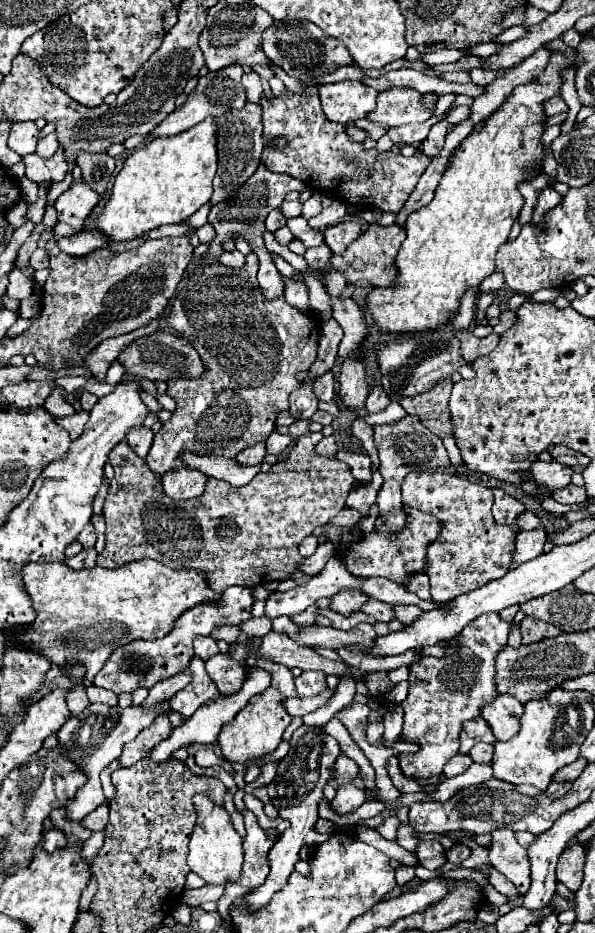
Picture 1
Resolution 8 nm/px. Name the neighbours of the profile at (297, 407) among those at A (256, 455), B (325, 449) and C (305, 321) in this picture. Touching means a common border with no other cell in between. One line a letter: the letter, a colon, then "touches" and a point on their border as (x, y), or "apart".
A: apart
B: apart
C: touches (290, 394)

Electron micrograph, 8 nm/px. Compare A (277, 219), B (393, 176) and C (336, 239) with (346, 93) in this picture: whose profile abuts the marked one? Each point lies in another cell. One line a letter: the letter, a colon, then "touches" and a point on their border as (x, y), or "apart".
A: apart
B: touches (322, 109)
C: apart

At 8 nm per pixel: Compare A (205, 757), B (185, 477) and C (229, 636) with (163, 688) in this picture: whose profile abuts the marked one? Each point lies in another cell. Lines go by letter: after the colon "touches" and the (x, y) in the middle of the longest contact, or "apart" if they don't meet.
A: apart
B: apart
C: apart

